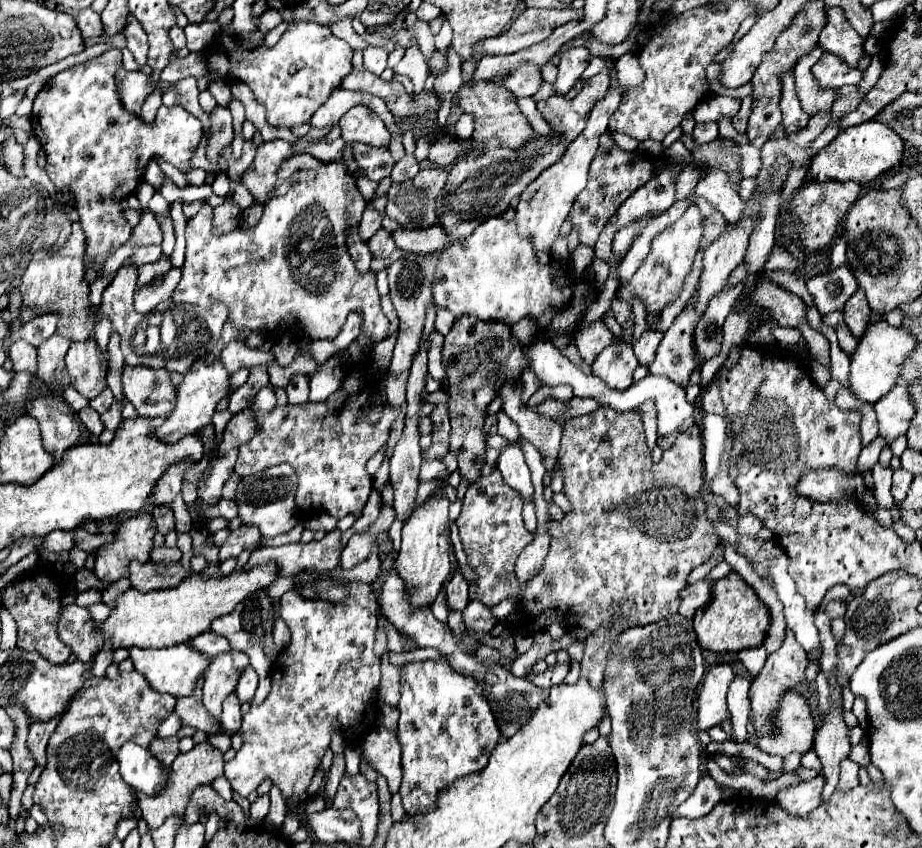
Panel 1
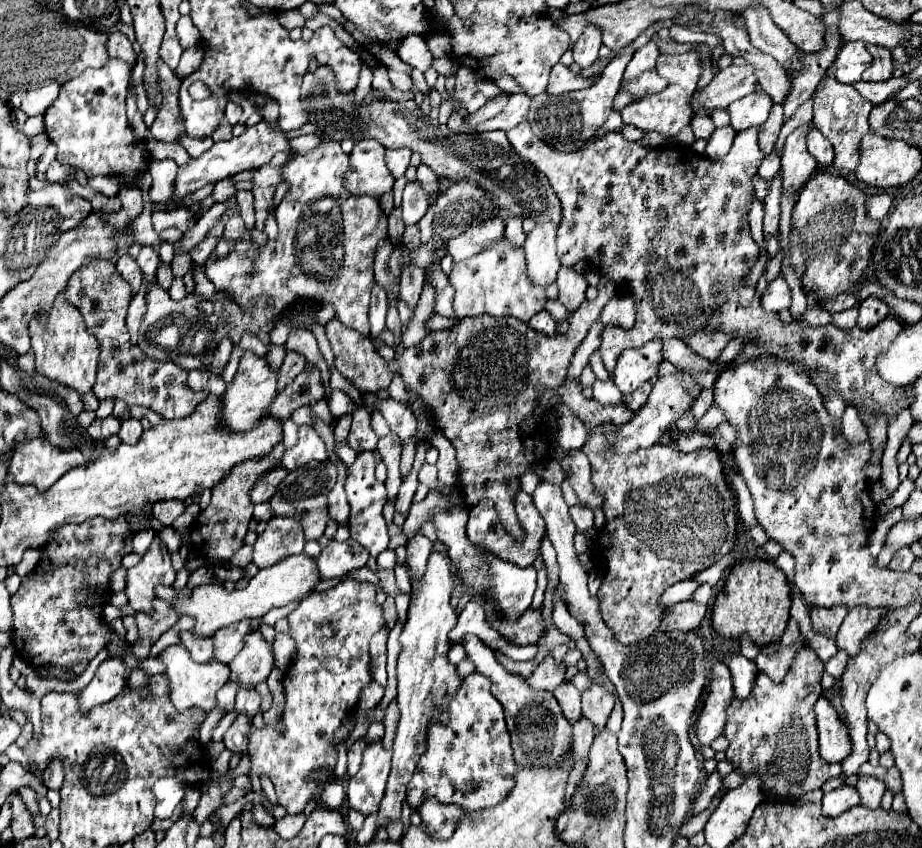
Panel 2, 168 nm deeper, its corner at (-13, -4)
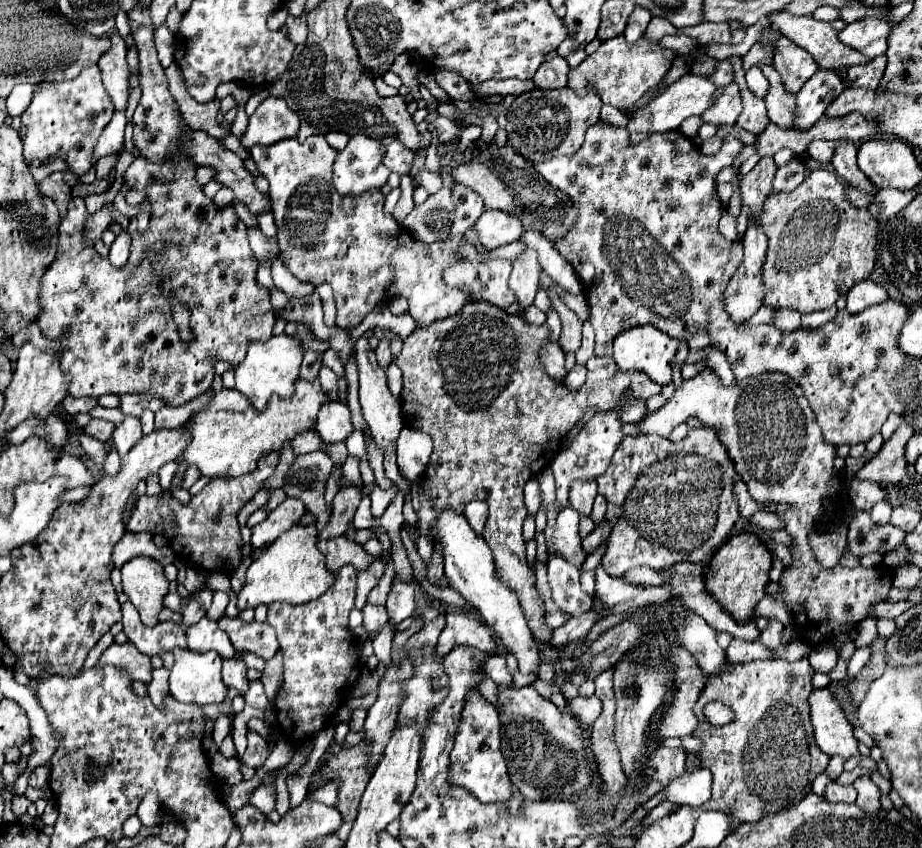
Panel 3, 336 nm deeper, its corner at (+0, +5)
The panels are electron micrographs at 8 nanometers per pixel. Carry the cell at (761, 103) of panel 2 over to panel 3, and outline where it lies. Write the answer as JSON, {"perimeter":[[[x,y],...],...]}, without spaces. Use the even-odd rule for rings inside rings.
{"perimeter":[[[754,65],[746,71],[746,83],[748,83],[748,89],[756,97],[766,97],[766,89],[770,87],[770,83],[764,79],[764,73],[762,73],[762,69],[758,69],[758,65]]]}

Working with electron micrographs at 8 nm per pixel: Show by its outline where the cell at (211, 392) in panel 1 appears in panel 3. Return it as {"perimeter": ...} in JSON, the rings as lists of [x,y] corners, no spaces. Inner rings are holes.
{"perimeter":[[[286,333],[272,335],[266,343],[250,343],[246,359],[236,367],[236,389],[240,389],[256,409],[264,409],[272,395],[290,397],[294,393],[294,383],[298,381],[302,357],[300,337],[288,337]]]}

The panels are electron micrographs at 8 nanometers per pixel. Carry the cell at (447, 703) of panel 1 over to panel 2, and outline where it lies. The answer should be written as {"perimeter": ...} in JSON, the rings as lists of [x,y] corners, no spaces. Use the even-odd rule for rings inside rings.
{"perimeter":[[[469,674],[461,678],[459,690],[449,698],[447,704],[447,722],[431,722],[427,728],[427,738],[425,738],[425,754],[421,754],[417,768],[413,772],[413,778],[407,786],[407,804],[417,810],[427,798],[437,798],[443,804],[457,804],[465,806],[469,810],[479,810],[479,808],[489,808],[501,802],[507,792],[513,786],[513,774],[515,774],[515,760],[513,760],[513,750],[503,718],[503,708],[499,706],[499,700],[491,694],[489,690],[491,682],[483,678],[483,674]]]}

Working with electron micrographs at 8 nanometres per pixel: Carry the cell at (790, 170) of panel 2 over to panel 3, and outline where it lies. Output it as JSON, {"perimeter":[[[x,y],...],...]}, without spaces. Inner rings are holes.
{"perimeter":[[[818,69],[796,95],[796,129],[810,129],[818,117],[824,115],[830,101],[834,101],[842,91],[844,83],[838,69]]]}

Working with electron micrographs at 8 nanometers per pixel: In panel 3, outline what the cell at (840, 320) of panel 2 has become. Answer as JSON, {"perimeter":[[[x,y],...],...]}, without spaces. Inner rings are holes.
{"perimeter":[[[824,309],[818,313],[802,315],[802,329],[818,329],[818,327],[826,325],[828,321],[832,321],[834,315],[836,315],[836,309]]]}

